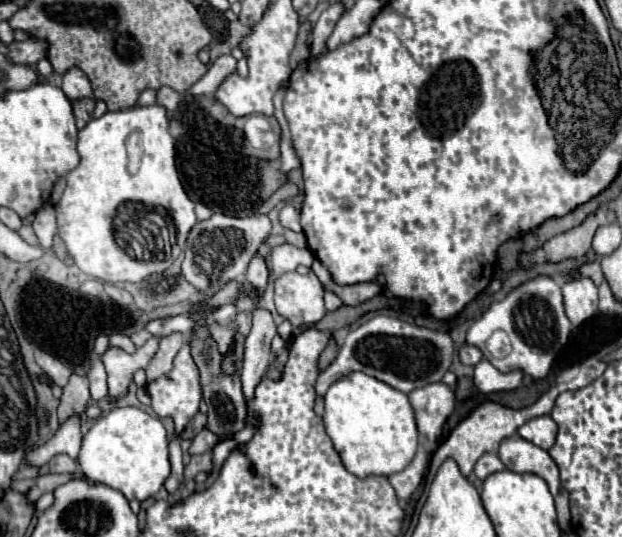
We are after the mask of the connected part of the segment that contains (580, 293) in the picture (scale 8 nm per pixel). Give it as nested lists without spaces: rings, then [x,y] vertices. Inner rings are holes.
[[[587,276],[569,278],[563,284],[563,298],[567,318],[573,322],[573,326],[579,326],[597,312],[597,286]]]

